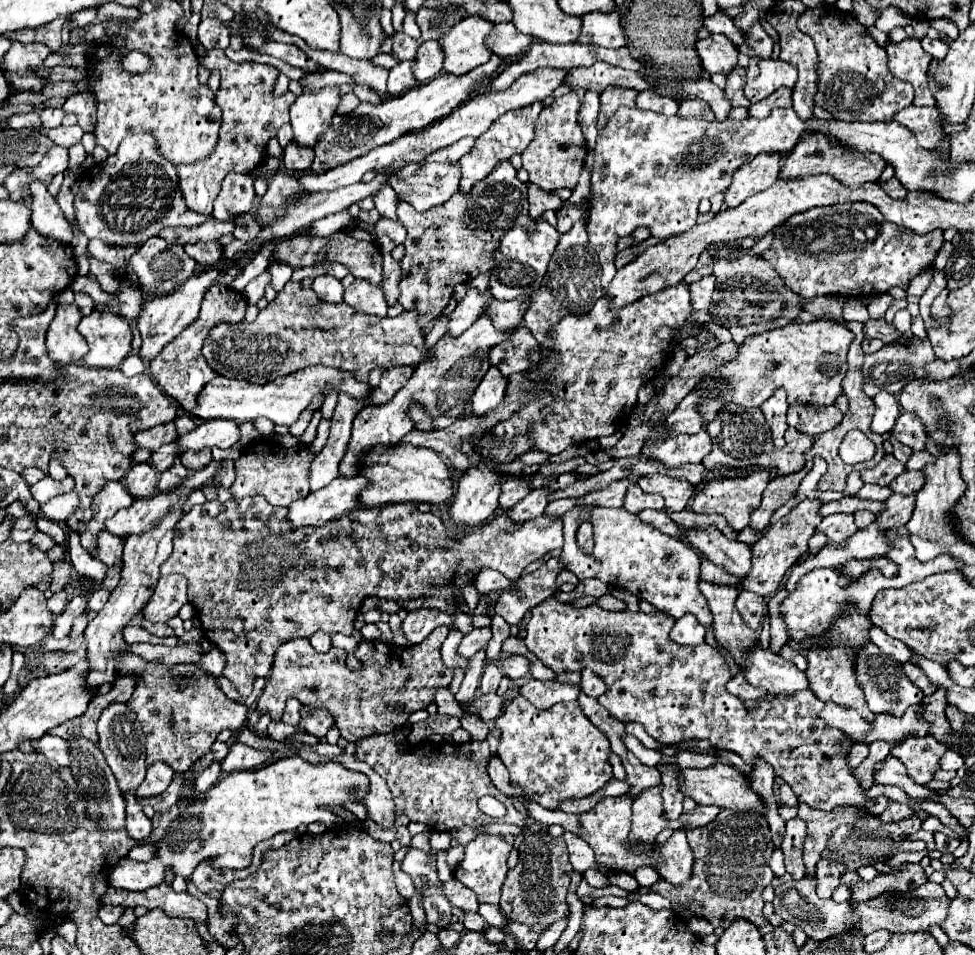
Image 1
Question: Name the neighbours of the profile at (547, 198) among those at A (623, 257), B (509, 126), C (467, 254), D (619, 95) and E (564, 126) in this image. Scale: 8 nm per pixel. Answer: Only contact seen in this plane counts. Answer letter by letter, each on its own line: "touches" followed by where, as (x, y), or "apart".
A: apart
B: apart
C: touches (528, 204)
D: apart
E: touches (540, 186)

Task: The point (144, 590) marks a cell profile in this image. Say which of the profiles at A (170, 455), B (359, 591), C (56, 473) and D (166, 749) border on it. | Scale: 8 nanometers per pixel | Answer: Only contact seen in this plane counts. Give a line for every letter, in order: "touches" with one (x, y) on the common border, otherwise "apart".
A: apart
B: touches (172, 544)
C: apart
D: touches (115, 659)

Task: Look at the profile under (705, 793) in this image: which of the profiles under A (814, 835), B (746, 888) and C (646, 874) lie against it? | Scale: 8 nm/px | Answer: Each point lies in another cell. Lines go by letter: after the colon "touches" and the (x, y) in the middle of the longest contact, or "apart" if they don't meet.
A: apart
B: touches (742, 810)
C: apart

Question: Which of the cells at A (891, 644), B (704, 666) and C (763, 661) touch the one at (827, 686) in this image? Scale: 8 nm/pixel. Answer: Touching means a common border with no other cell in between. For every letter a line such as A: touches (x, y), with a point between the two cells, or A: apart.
A: touches (868, 632)
B: touches (816, 696)
C: touches (807, 678)

